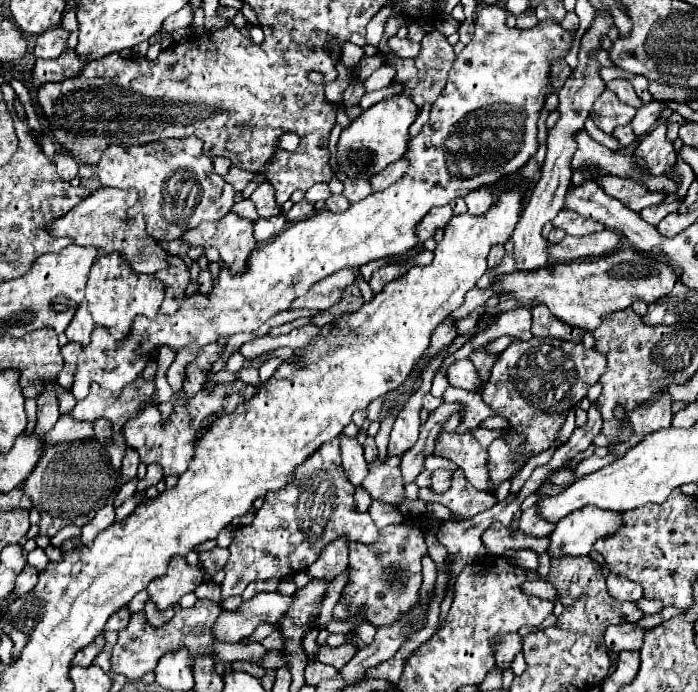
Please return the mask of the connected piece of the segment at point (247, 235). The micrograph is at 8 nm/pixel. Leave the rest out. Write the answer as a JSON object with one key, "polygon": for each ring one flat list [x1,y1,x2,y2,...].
{"polygon":[[227,213,221,221,201,223,195,229,187,229,181,239,193,247,215,247,221,255,221,263,231,273,241,273,249,253,255,249,253,223,235,213]]}

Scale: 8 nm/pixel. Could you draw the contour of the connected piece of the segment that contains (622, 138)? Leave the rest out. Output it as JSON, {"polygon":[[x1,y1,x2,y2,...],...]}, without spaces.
{"polygon":[[629,121,627,125,617,127,611,135,613,135,613,139,617,139,617,141,621,143,621,147,627,147,627,145,631,145,631,143,637,141,637,137,635,137,635,133,633,133,633,127,631,127,631,121]]}

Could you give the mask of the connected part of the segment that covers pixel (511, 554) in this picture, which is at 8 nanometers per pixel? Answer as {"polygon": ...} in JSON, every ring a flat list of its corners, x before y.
{"polygon":[[523,549,516,552,509,550,503,556,509,561,514,561,516,565,526,569,536,569,539,565,539,555,532,550]]}

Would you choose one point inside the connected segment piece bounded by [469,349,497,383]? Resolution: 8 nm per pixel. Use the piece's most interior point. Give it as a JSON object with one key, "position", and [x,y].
{"position":[483,361]}

